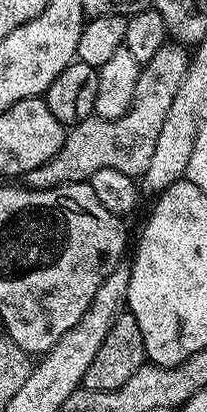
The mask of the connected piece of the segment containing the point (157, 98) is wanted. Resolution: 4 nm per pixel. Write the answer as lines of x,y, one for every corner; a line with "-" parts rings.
166,42
154,58
150,58
148,64
143,65
138,78
138,86
134,86
134,102
126,114
117,120
103,120
101,116
95,114
86,117
82,122
71,125
67,129
62,150
50,158
42,166
30,170
22,178
23,183
30,188
55,188
58,184
83,184
91,181
93,174
98,170
122,170
122,174
143,177
144,171
150,166
150,158
154,155
154,146
158,142
158,133
162,130
162,121
166,119
166,113
170,111
170,106
174,102
174,94
178,94
178,86
188,73
188,63
190,52
185,45
179,42

